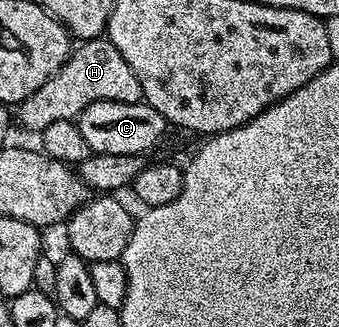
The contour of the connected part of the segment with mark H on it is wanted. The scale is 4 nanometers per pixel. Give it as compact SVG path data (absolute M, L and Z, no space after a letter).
M99 38L79 43L60 66L60 70L56 70L56 74L52 74L52 78L48 78L48 82L44 82L40 90L17 105L16 120L24 127L31 128L34 134L40 134L45 128L52 126L52 122L74 120L92 102L105 100L125 104L143 103L140 82L136 82L132 66L124 62L124 54L120 54L120 50L116 50L116 46L108 38Z

